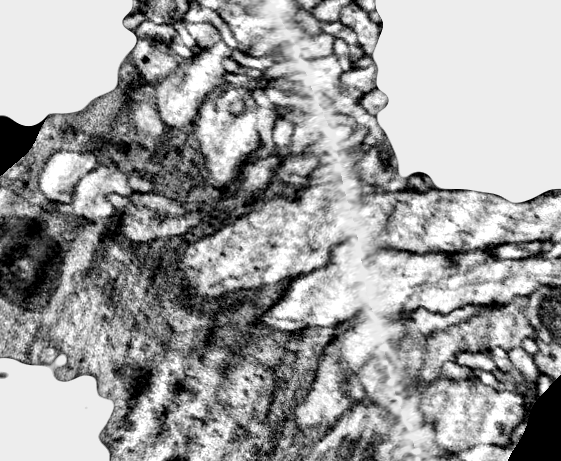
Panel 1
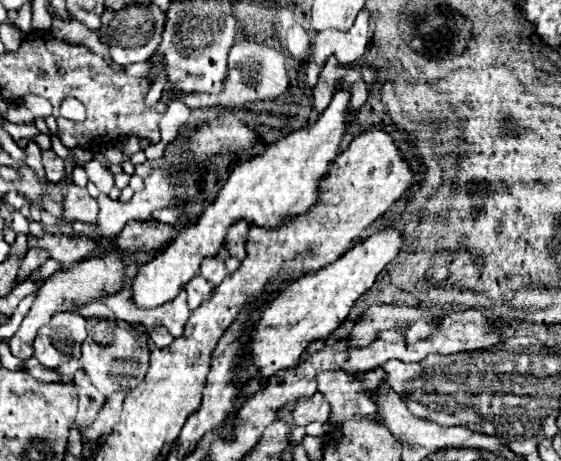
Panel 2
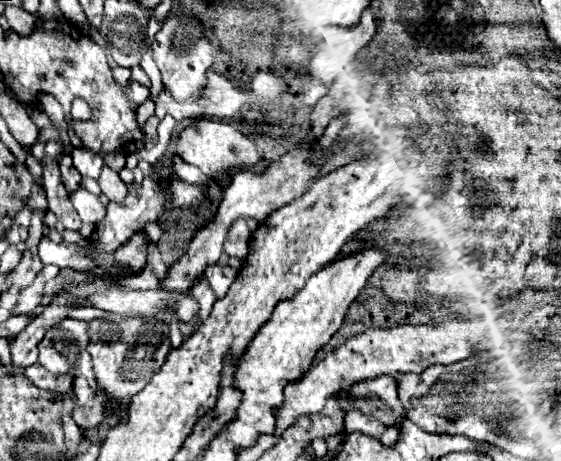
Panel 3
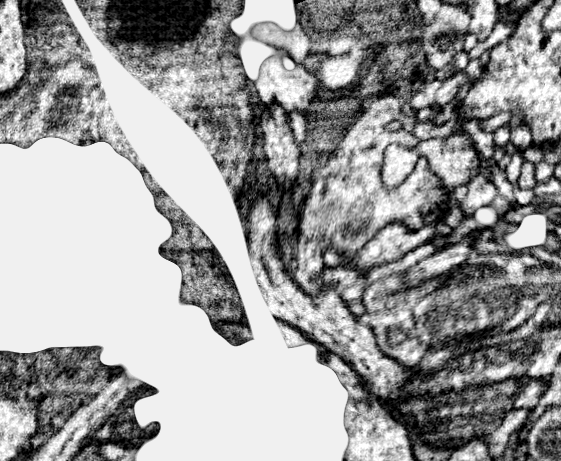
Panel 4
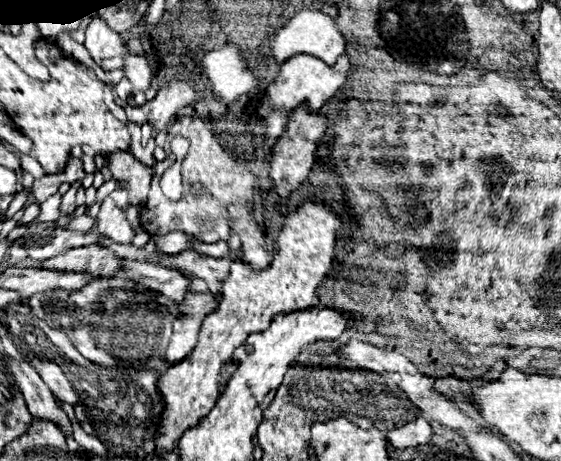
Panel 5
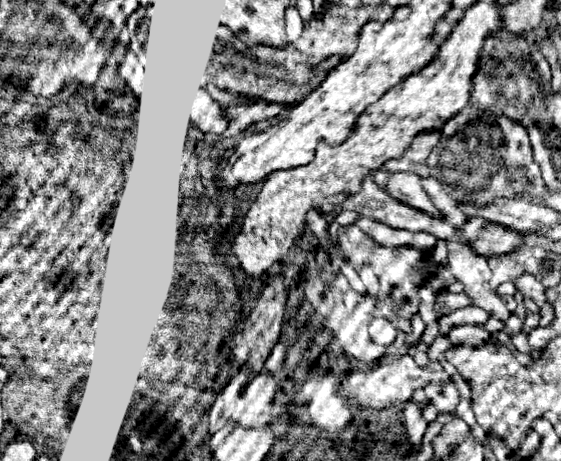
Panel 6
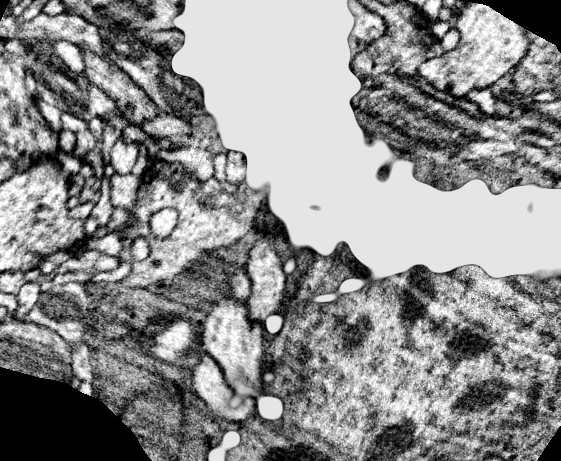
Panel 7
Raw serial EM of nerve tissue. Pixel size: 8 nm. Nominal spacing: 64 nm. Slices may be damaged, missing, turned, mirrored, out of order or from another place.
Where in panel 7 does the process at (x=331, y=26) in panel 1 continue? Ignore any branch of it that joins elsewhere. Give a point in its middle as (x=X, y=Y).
(x=87, y=142)

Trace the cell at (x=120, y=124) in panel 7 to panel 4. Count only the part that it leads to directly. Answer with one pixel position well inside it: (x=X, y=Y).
(x=501, y=183)

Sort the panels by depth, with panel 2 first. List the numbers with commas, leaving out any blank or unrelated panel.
2, 3, 1, 6, 5, 4, 7

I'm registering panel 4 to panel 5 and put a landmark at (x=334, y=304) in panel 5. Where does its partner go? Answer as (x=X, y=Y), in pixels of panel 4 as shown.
(x=222, y=306)

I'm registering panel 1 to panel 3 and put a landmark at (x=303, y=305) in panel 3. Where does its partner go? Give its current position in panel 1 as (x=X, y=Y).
(x=322, y=279)

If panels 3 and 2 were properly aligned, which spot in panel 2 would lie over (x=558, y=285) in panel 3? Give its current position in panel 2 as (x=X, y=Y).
(x=559, y=287)

